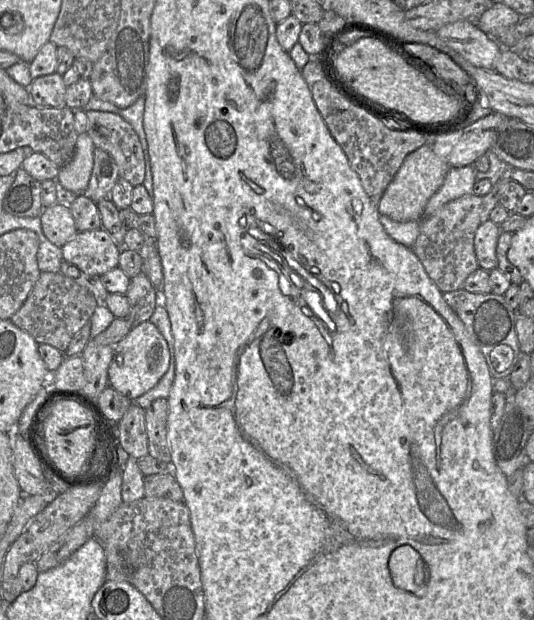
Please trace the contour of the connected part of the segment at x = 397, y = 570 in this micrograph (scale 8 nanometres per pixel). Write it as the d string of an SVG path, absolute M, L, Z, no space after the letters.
M405 544L395 547L388 558L392 582L406 592L418 595L428 583L429 571L420 553Z

